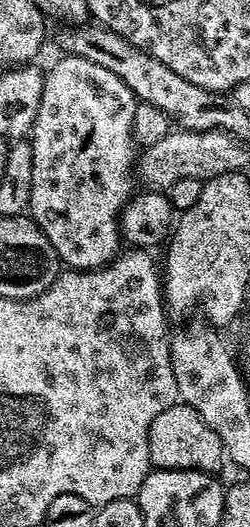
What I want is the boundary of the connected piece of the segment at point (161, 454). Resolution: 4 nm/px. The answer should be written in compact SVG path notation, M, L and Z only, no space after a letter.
M176 402L171 408L164 409L163 412L155 416L148 430L148 454L150 463L160 470L199 470L205 473L218 473L222 464L225 464L225 450L222 448L222 441L219 436L212 432L203 418L189 405Z

